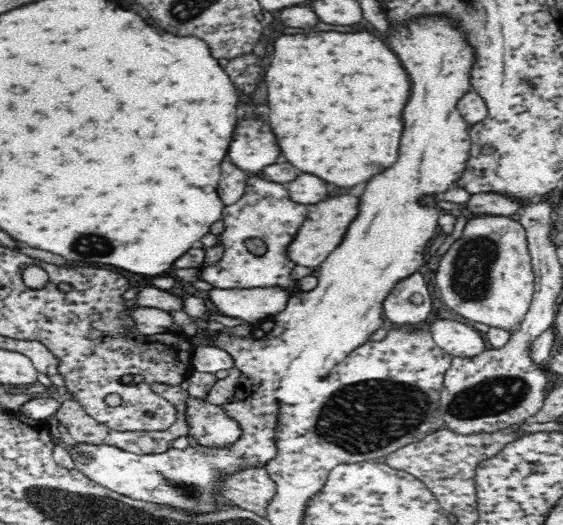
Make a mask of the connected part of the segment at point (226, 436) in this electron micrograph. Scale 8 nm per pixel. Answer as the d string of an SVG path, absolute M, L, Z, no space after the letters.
M188 397L185 402L187 438L196 440L199 446L209 450L222 450L236 444L244 429L236 417L232 417L222 405L212 404L204 398Z

